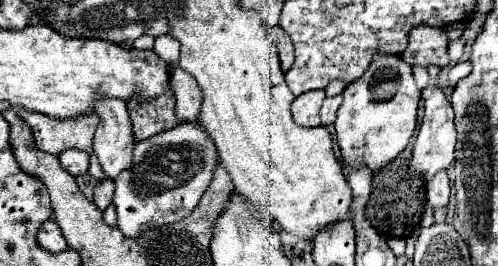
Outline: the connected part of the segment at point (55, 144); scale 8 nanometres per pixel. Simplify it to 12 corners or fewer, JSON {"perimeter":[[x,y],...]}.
{"perimeter":[[18,114],[48,154],[78,148],[92,154],[100,124],[96,114],[76,122]]}

